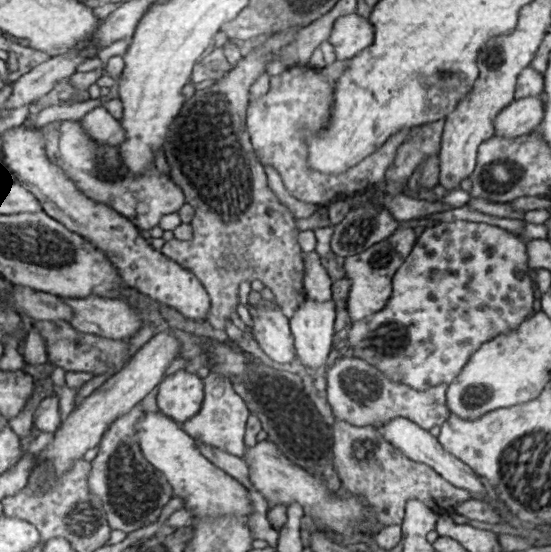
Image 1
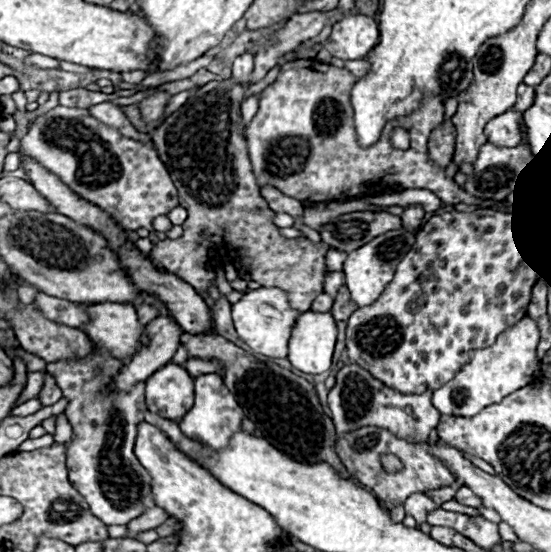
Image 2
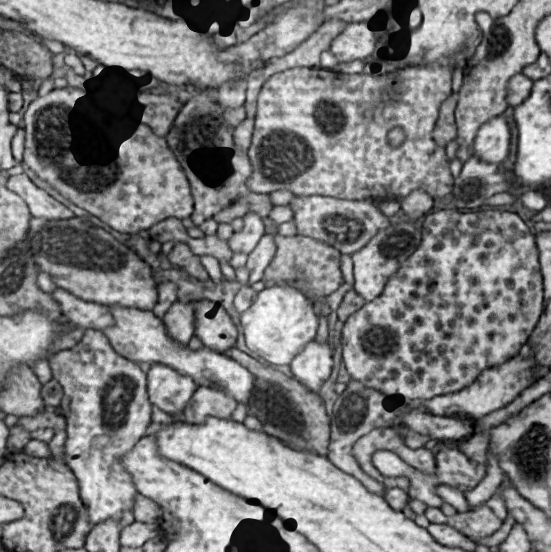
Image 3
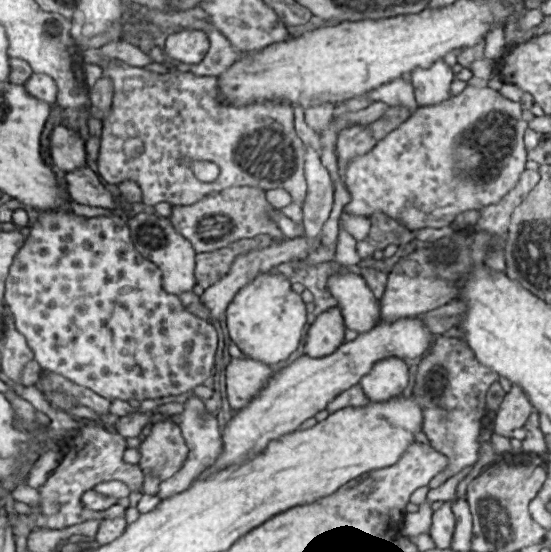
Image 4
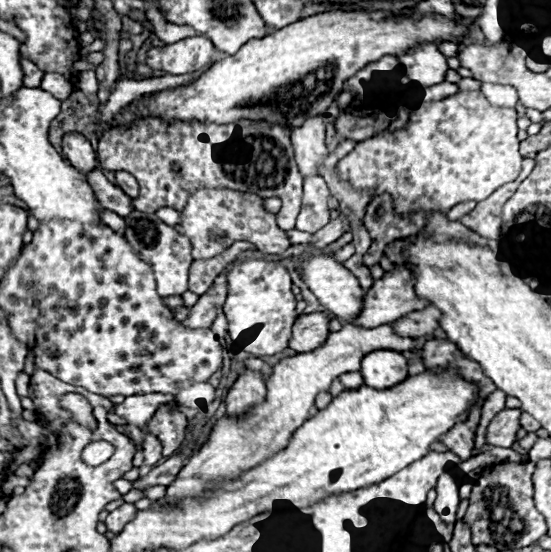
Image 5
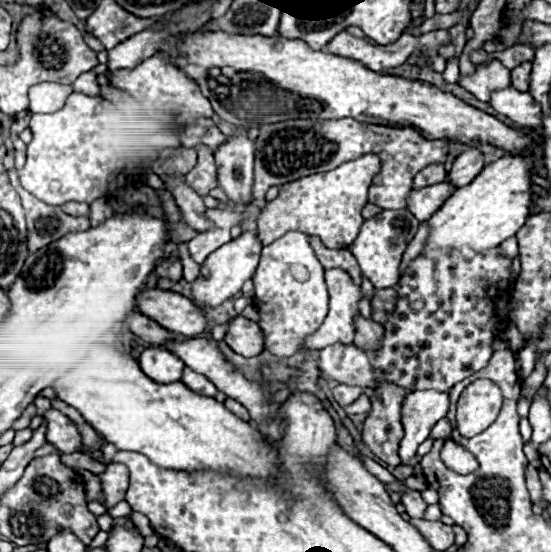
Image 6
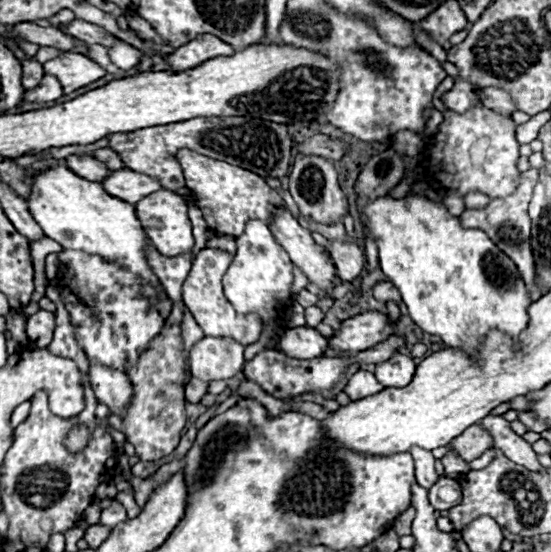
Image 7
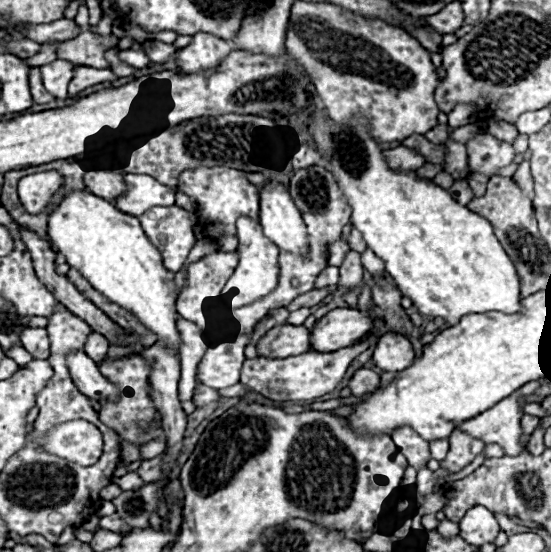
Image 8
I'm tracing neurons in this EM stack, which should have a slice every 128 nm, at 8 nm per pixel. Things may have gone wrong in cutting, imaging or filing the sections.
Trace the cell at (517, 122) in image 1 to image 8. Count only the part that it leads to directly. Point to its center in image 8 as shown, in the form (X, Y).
(109, 185)

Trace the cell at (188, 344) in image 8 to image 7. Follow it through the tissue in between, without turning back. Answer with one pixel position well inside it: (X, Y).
(171, 272)

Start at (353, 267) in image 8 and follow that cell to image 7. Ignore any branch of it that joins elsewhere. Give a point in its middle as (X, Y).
(348, 257)

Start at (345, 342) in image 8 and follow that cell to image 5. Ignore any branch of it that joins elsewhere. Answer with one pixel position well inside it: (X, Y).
(391, 297)

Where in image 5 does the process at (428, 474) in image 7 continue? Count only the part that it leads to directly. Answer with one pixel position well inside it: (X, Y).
(447, 501)

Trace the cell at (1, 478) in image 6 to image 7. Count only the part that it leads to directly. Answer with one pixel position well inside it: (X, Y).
(518, 450)

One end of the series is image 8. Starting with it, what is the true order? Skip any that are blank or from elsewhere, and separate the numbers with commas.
8, 7, 6, 5, 4, 3, 2, 1

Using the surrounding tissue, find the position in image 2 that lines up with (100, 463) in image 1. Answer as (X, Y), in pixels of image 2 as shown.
(90, 455)

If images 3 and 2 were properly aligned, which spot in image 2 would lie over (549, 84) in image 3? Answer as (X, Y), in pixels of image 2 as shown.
(548, 90)

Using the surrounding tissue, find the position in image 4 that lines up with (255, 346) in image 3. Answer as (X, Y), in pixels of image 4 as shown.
(295, 346)

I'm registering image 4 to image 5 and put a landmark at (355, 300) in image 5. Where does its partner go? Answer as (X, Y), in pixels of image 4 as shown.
(362, 303)

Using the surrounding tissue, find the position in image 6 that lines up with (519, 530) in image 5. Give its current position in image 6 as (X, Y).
(29, 531)

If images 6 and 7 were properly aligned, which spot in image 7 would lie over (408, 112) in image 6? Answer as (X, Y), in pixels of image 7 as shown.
(144, 108)

